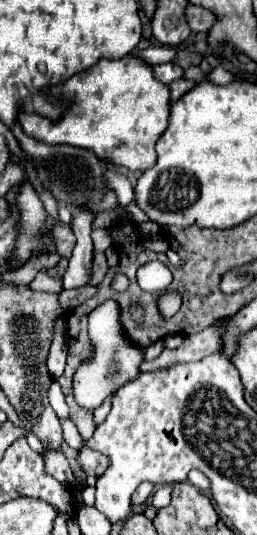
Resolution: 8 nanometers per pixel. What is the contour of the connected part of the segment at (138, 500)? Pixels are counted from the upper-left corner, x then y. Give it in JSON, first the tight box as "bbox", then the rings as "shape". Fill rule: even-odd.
{"bbox":[133,483,153,505],"shape":[[[141,483],[141,485],[137,487],[137,491],[133,493],[133,505],[145,503],[151,493],[153,493],[153,485],[151,485],[151,483]]]}

